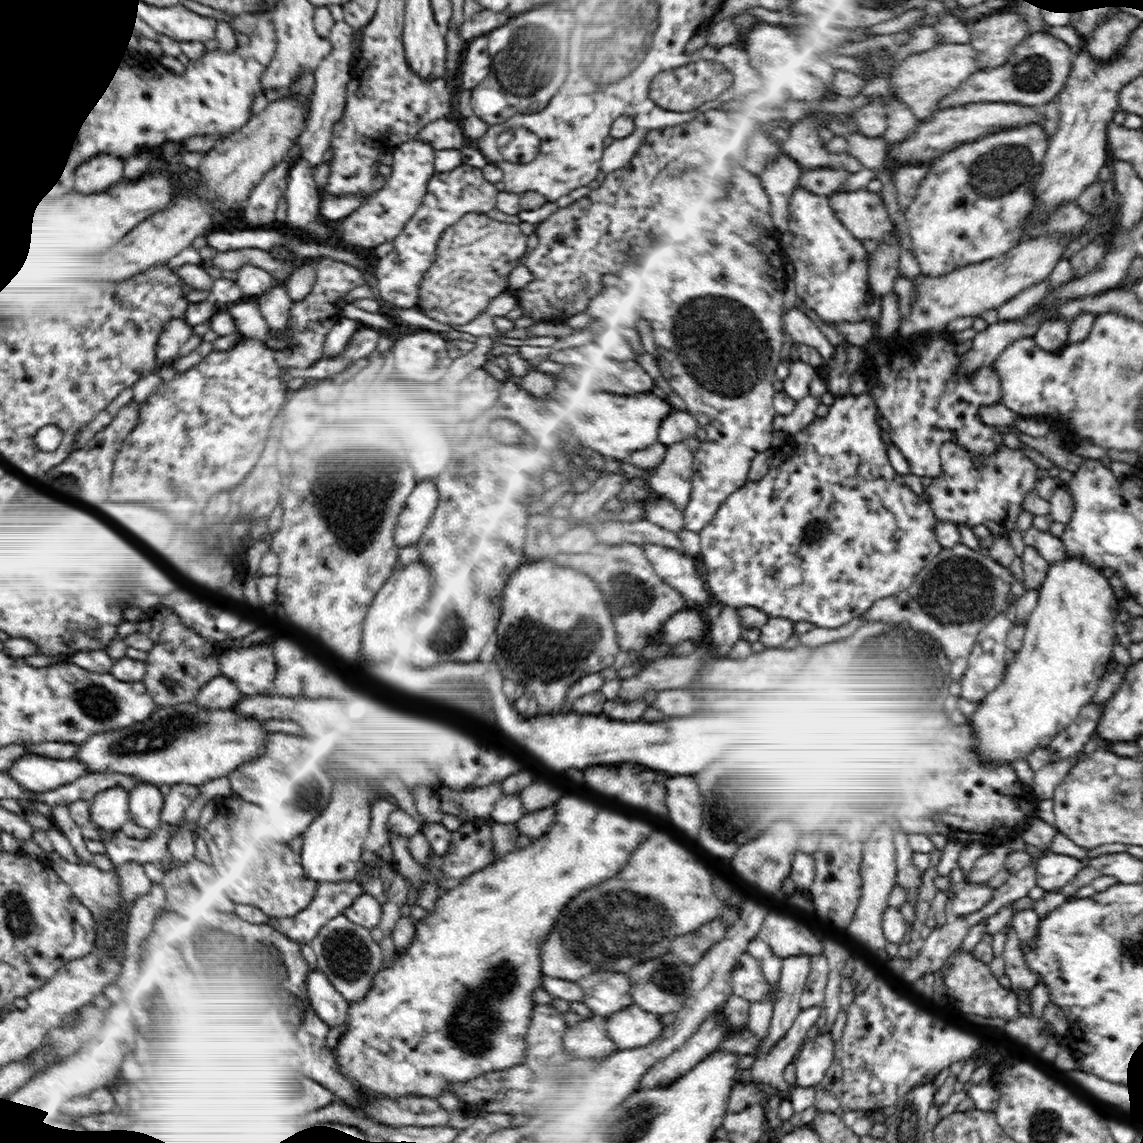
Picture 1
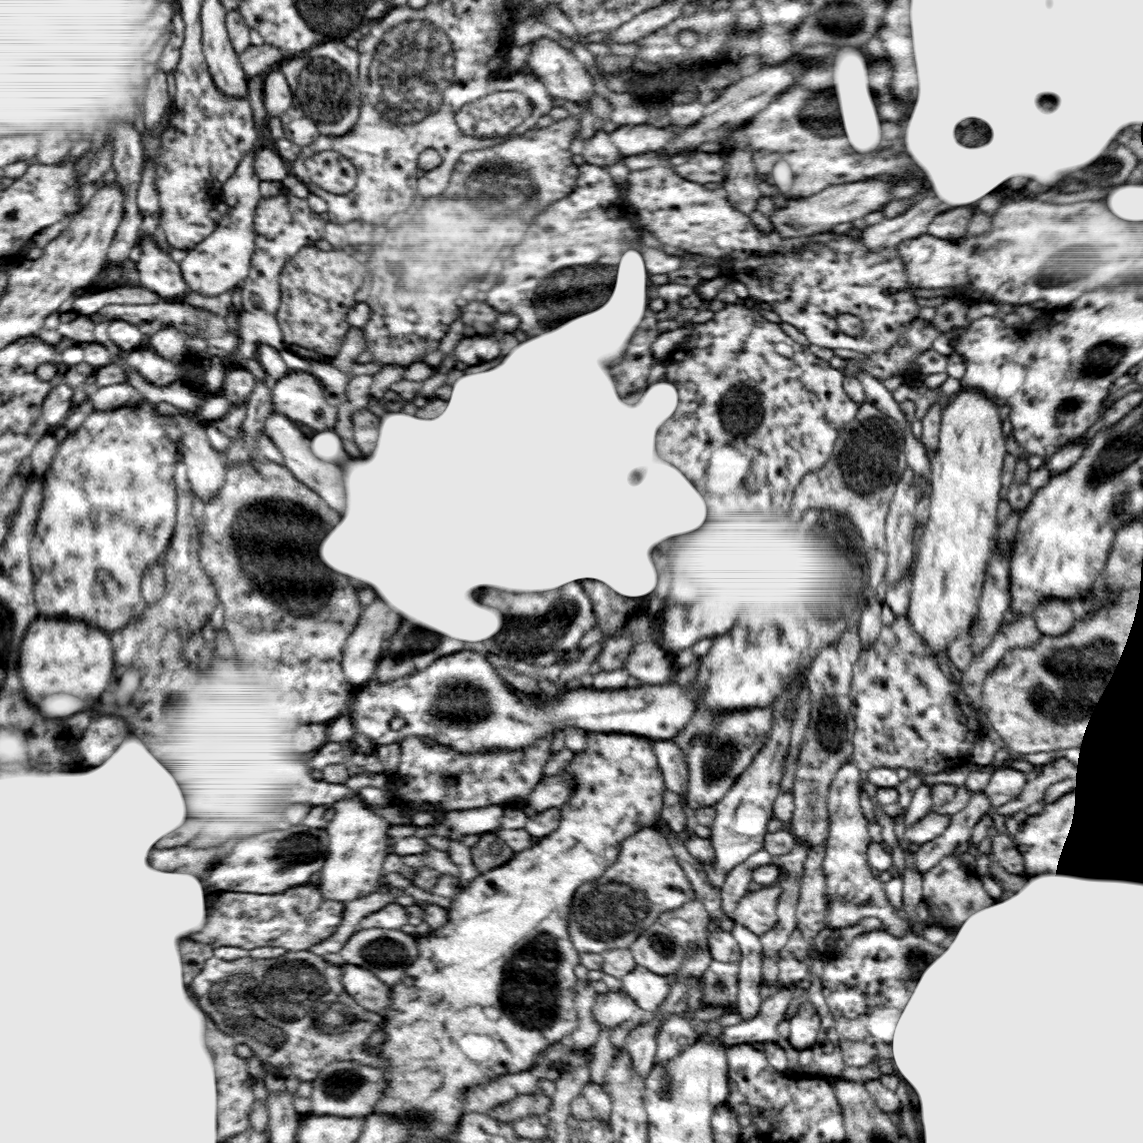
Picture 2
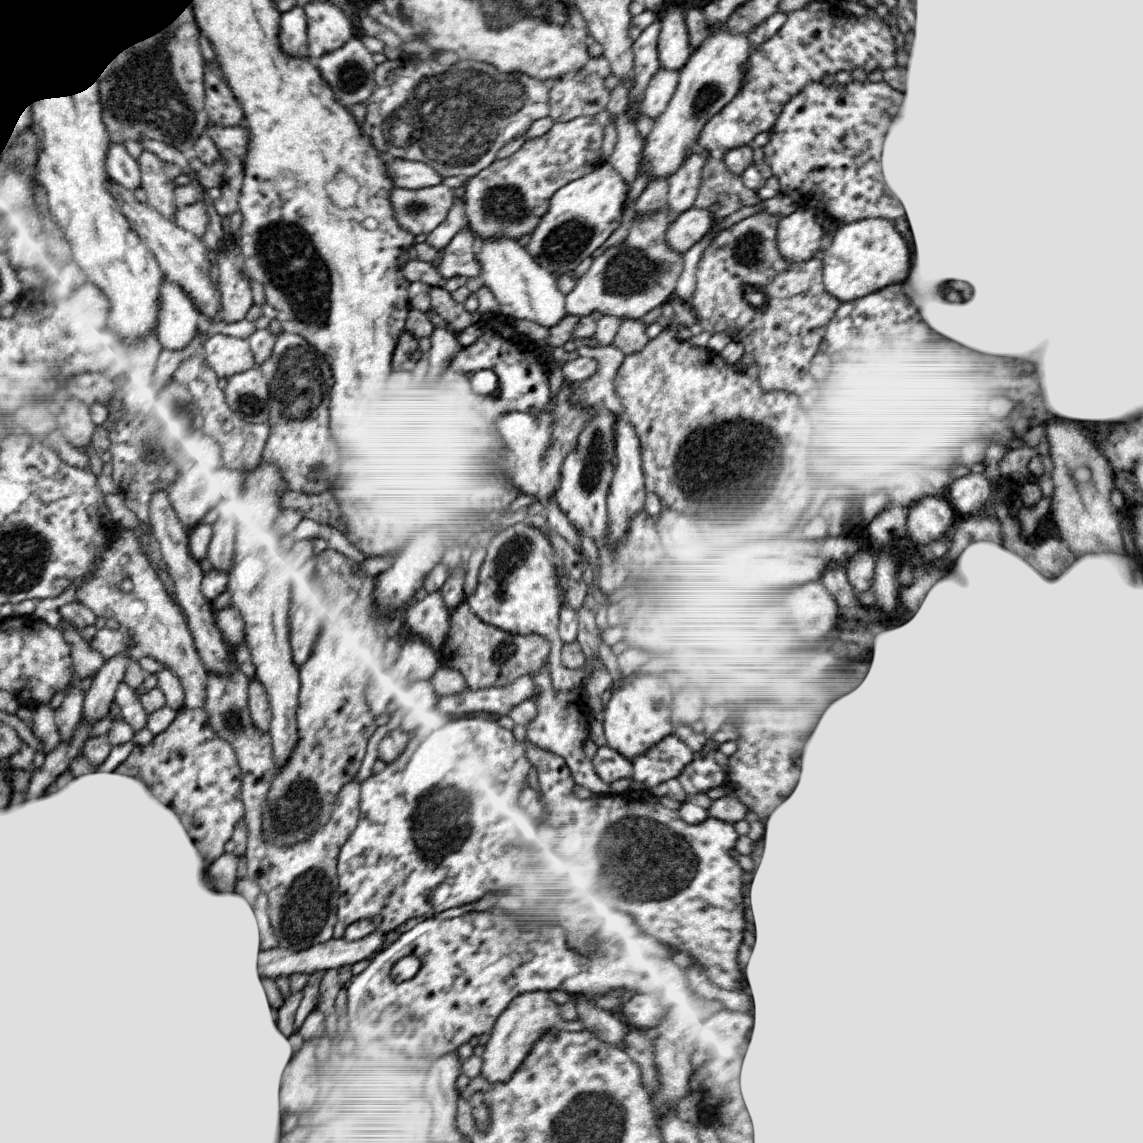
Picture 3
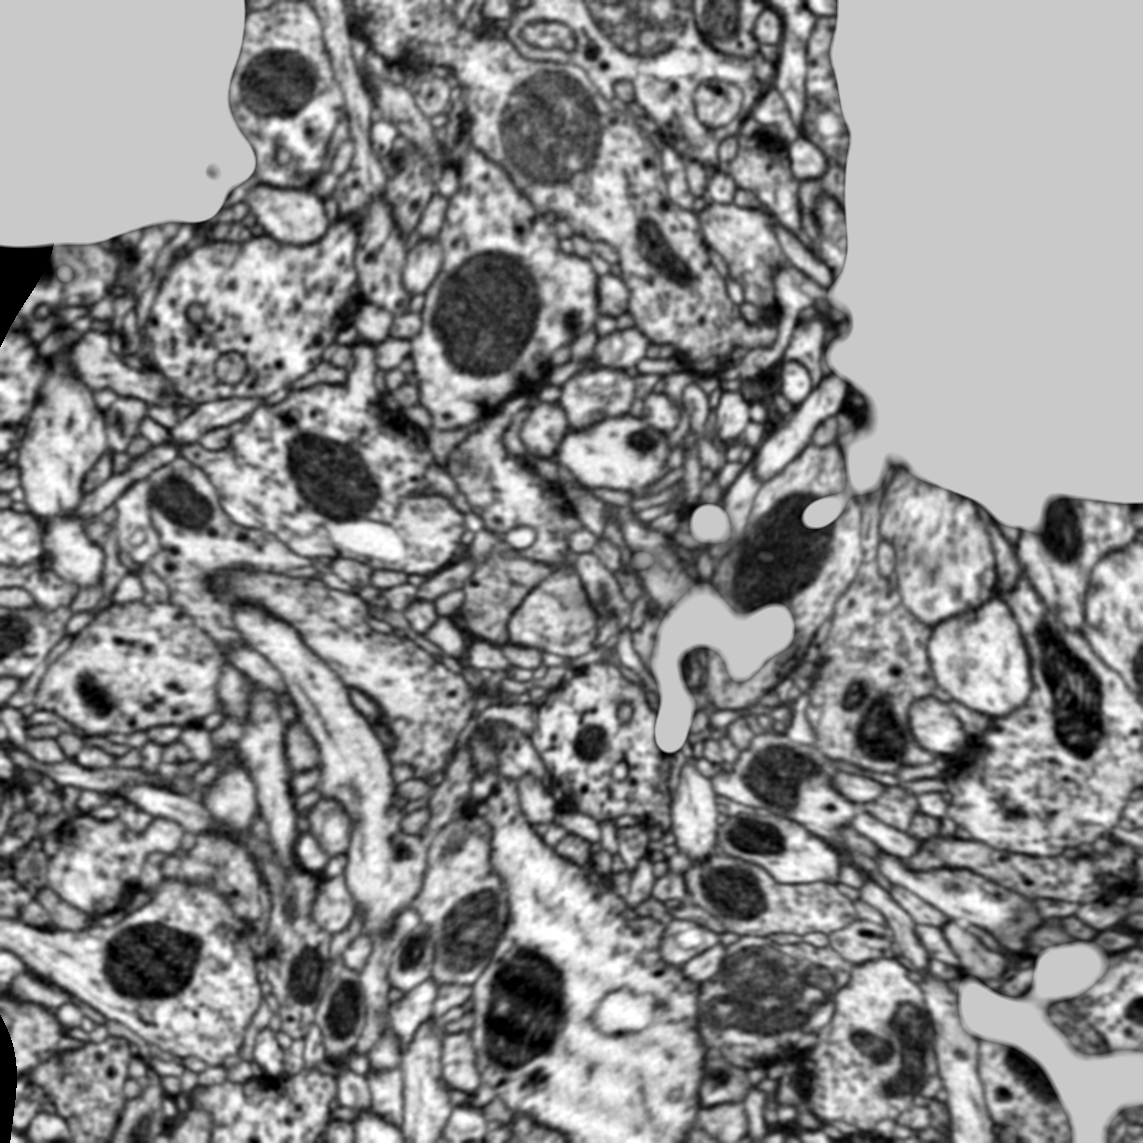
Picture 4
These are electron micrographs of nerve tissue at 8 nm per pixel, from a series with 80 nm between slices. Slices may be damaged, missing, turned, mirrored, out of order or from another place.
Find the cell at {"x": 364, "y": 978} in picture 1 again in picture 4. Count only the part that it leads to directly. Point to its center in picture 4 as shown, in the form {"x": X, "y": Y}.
{"x": 683, "y": 940}

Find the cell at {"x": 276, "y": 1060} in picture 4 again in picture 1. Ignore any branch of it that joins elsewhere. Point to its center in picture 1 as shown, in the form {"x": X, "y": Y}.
{"x": 815, "y": 1057}

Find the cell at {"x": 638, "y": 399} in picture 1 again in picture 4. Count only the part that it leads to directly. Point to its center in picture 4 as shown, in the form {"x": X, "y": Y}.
{"x": 618, "y": 453}

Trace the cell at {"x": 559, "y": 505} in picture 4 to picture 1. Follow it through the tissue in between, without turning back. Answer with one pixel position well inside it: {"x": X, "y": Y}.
{"x": 671, "y": 481}

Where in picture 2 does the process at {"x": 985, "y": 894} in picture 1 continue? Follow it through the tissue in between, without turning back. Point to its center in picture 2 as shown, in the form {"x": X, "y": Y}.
{"x": 929, "y": 826}

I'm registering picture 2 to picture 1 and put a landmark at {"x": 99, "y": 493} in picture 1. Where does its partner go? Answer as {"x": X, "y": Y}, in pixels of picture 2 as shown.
{"x": 29, "y": 612}

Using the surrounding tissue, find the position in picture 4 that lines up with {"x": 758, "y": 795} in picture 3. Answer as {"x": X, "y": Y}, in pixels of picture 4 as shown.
{"x": 641, "y": 291}

